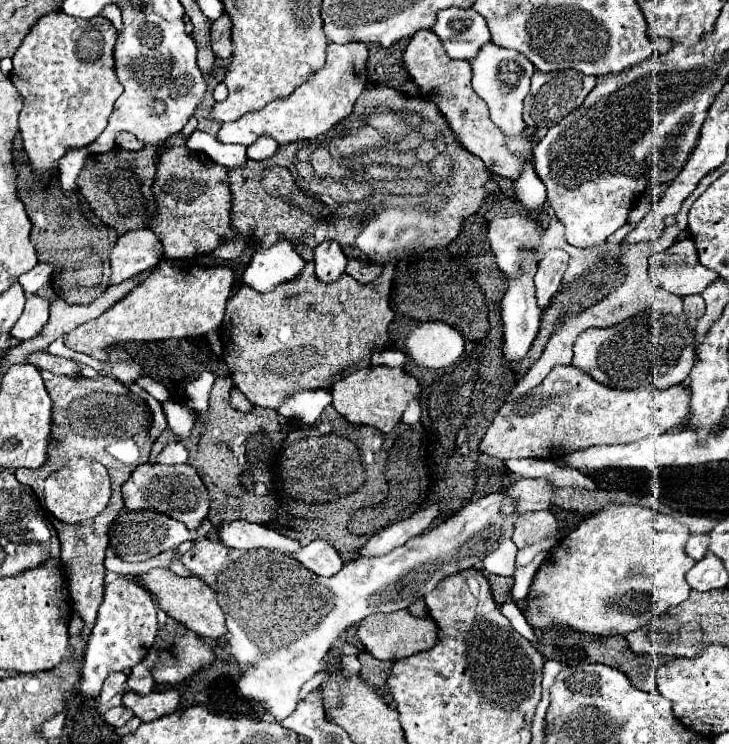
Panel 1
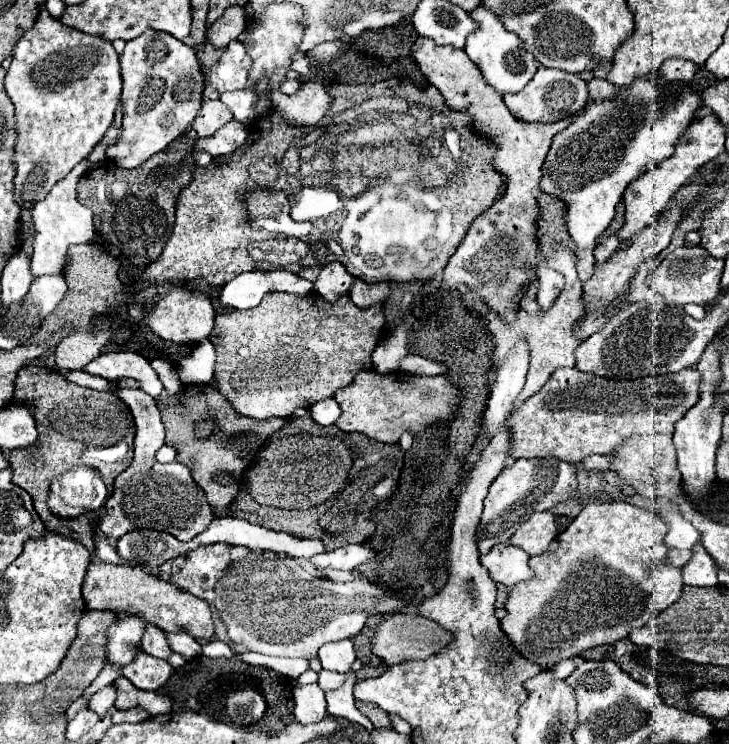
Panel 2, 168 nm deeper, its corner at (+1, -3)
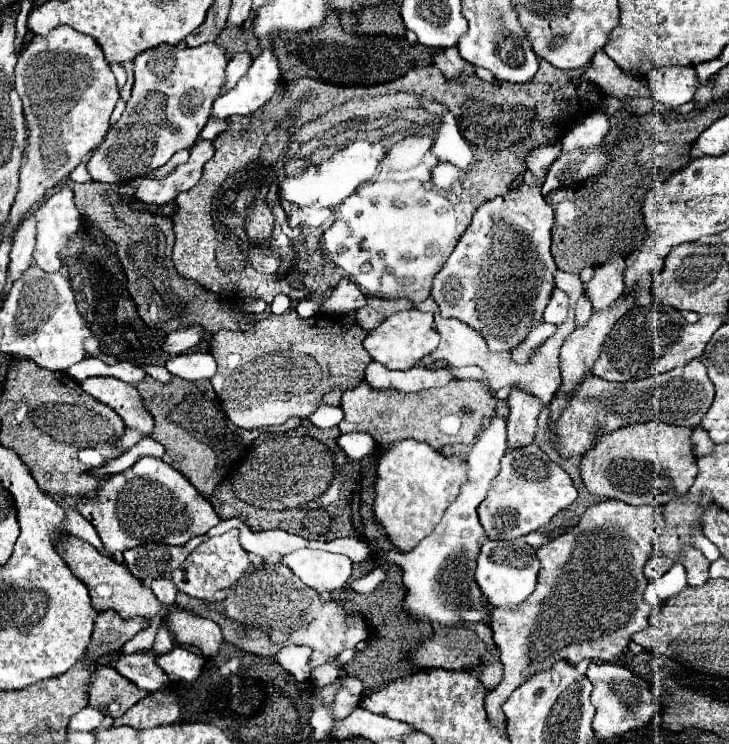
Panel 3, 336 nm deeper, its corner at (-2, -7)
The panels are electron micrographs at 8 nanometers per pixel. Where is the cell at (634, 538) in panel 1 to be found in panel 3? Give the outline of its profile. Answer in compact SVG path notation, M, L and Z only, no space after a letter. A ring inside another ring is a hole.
M619 500L599 502L585 510L579 524L571 532L553 538L549 544L537 550L541 570L535 592L521 602L521 608L497 608L491 612L489 626L493 630L493 640L501 652L501 662L505 668L501 684L485 698L485 710L493 724L505 720L501 704L515 688L521 686L521 682L527 680L527 676L543 672L545 668L553 668L553 664L561 660L571 664L577 664L585 658L615 662L615 658L621 656L621 652L627 648L631 636L649 626L649 616L655 608L643 600L645 588L649 586L643 568L657 552L657 518L659 514L653 506L631 506Z

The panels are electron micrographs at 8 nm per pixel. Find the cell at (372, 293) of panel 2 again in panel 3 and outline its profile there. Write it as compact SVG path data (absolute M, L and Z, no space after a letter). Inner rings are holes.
M369 296L367 298L367 304L357 310L355 320L357 320L357 324L361 324L361 328L373 330L383 320L387 320L391 314L401 312L401 310L409 310L411 306L413 304L409 300L405 300L405 298L391 298L391 300L387 300L387 298Z

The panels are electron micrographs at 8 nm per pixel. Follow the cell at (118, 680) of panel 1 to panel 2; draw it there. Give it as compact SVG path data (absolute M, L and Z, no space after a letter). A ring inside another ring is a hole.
M106 686L106 688L102 688L98 694L94 694L94 696L90 698L88 706L90 706L92 712L96 712L98 716L102 716L102 714L110 712L110 708L114 706L114 698L116 698L114 686Z

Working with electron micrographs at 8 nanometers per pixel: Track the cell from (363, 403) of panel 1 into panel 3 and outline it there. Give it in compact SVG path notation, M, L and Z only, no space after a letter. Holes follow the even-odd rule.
M451 380L441 388L431 388L425 392L389 392L373 390L369 384L361 382L357 388L347 390L341 398L341 408L345 418L339 424L343 434L367 432L373 436L375 444L391 446L397 440L413 438L425 442L435 450L449 444L473 444L481 432L483 420L491 416L509 414L507 402L497 400L491 390L479 380Z

